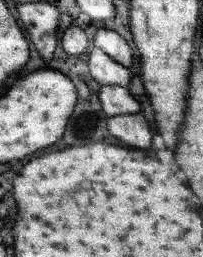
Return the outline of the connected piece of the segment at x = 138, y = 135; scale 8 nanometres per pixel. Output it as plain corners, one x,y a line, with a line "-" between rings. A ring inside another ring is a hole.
142,114
114,116
114,118
108,118
106,124
108,124
108,131
114,138
136,148
148,148
150,146
152,134
150,134
150,128
148,128

